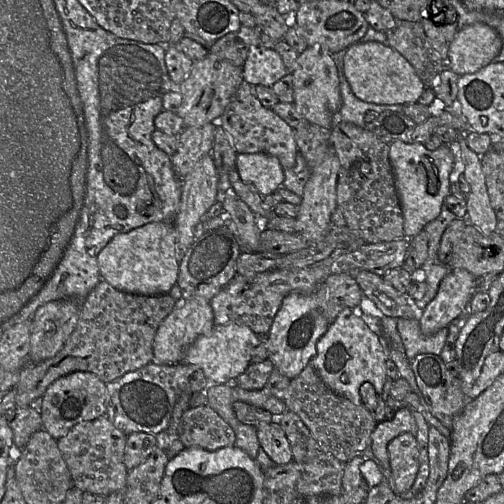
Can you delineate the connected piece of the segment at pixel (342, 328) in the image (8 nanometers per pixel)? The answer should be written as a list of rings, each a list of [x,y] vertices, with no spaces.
[[[357,306],[353,309],[344,310],[329,324],[311,364],[330,390],[372,412],[388,378],[389,348],[377,332],[377,319],[365,316]]]

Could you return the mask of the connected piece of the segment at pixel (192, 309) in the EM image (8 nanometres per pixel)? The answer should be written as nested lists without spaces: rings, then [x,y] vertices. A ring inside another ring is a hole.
[[[195,297],[177,301],[176,307],[160,323],[153,342],[153,363],[174,365],[181,363],[187,349],[202,335],[210,335],[215,327],[210,301]]]

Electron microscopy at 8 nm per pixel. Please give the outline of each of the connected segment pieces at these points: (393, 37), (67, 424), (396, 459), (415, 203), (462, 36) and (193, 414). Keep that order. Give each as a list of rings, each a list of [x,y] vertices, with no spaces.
[[[397,20],[395,27],[386,31],[386,36],[386,44],[410,62],[427,86],[431,86],[441,72],[450,70],[448,60],[442,59],[432,47],[421,22]]]
[[[76,371],[55,380],[37,403],[42,429],[56,440],[65,436],[76,424],[104,416],[107,405],[106,383],[91,372]]]
[[[409,433],[397,436],[388,444],[388,453],[397,490],[410,490],[420,467],[420,450],[415,437]]]
[[[394,140],[389,143],[389,158],[390,162],[393,168],[394,172],[394,177],[395,177],[395,184],[396,188],[399,194],[399,198],[401,201],[401,206],[403,210],[403,217],[404,217],[404,232],[405,232],[405,237],[409,240],[416,235],[418,235],[424,227],[431,222],[432,220],[436,219],[439,214],[441,213],[441,209],[443,205],[445,204],[445,198],[451,193],[451,181],[450,181],[450,174],[453,171],[454,165],[455,165],[455,155],[454,152],[451,148],[451,144],[455,143],[456,141],[451,142],[450,144],[443,145],[442,147],[436,149],[436,150],[429,150],[427,149],[423,143],[417,143],[417,142],[404,142],[401,140]]]
[[[485,23],[460,29],[449,47],[448,60],[457,61],[461,75],[473,73],[495,61],[502,47],[497,31]]]
[[[211,407],[188,408],[179,423],[177,437],[186,448],[216,451],[235,446],[233,429]]]

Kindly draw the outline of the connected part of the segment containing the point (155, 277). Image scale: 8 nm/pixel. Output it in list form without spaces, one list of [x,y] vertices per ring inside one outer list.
[[[173,221],[148,223],[113,237],[98,255],[103,281],[112,287],[141,295],[168,294],[176,285],[183,250]]]

